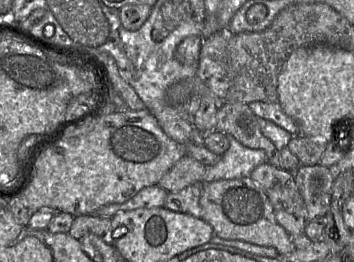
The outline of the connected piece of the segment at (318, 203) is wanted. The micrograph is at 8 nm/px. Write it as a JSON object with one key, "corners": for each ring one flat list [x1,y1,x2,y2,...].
{"corners":[[319,163,300,165,294,171,294,180,303,197,307,221,325,217,331,204,334,179,334,170]]}

